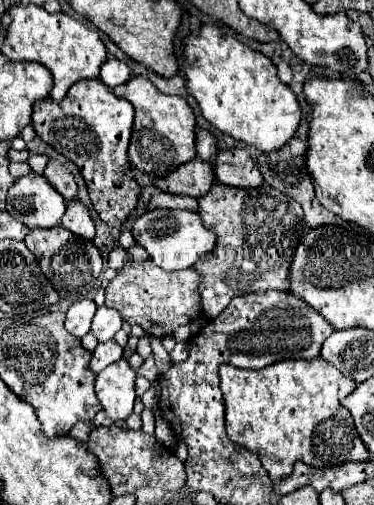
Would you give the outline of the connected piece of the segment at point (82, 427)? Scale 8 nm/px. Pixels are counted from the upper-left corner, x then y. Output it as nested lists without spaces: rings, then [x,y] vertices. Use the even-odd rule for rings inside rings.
[[[77,422],[71,430],[69,430],[69,436],[73,436],[73,438],[77,438],[79,442],[87,442],[87,436],[89,436],[89,432],[93,430],[93,422]]]

